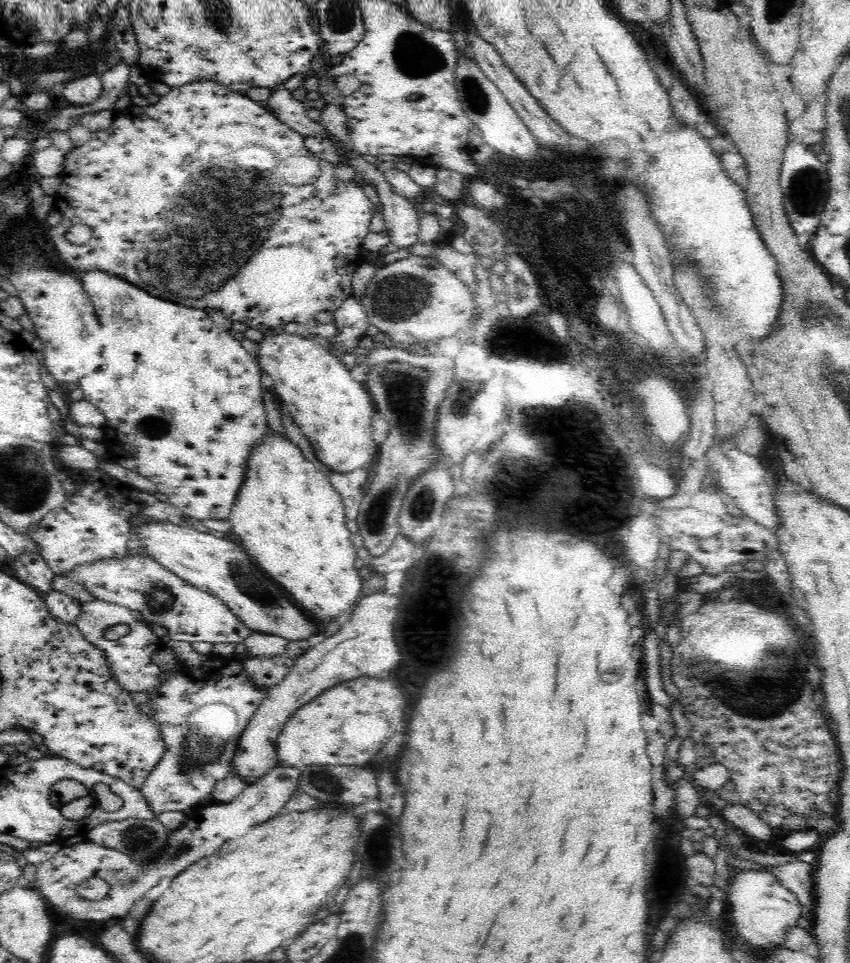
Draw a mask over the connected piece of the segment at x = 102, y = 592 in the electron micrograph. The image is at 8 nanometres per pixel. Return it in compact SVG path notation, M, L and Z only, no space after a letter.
M148 555L121 556L117 559L97 560L79 564L71 571L58 573L85 586L96 599L118 604L135 611L142 620L164 626L168 642L176 647L180 643L232 642L241 648L251 631L232 609L217 596L200 590L176 576Z

